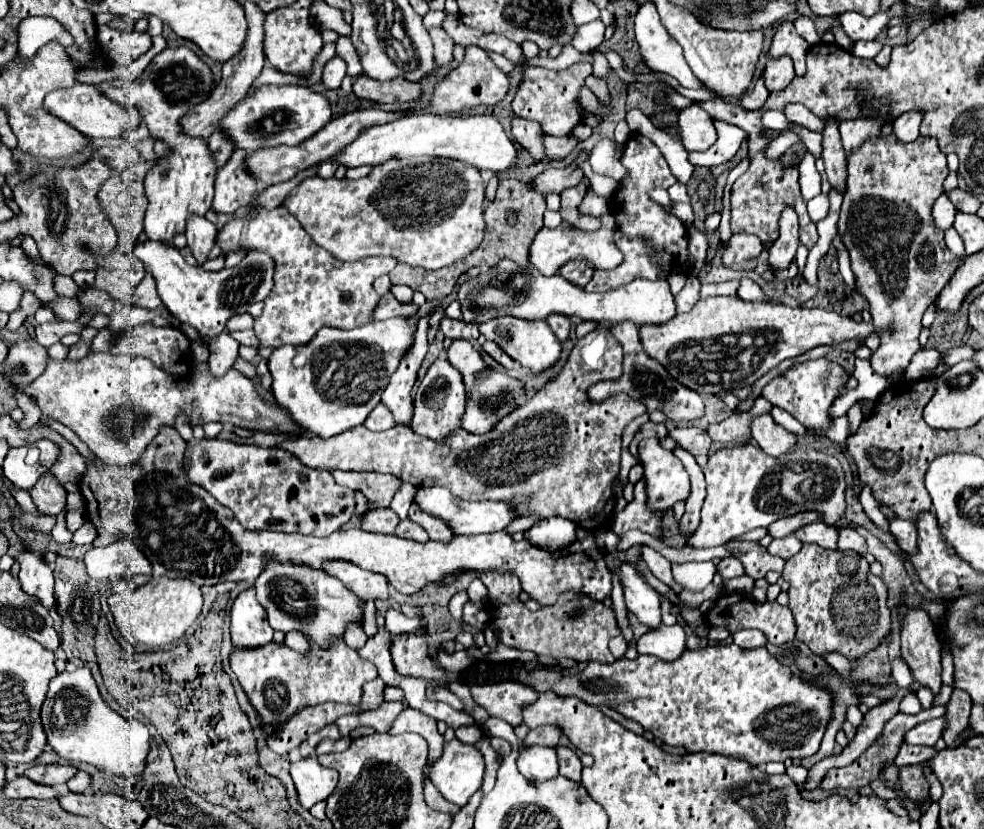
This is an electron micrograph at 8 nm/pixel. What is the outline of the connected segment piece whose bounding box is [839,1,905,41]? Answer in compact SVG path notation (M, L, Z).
M897 1L893 3L887 11L879 11L873 17L863 17L859 13L843 13L841 19L841 27L843 31L853 39L853 41L873 41L877 39L877 35L881 31L887 29L889 21L895 17L903 17L905 15L905 1Z

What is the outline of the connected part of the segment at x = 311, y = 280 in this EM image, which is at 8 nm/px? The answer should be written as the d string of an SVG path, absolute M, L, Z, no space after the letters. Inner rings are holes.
M253 203L241 217L233 217L217 231L215 243L223 251L221 257L225 257L231 251L245 249L247 253L263 251L275 261L275 277L273 277L275 287L269 293L269 297L265 299L265 309L263 309L261 317L257 317L257 323L253 329L255 335L261 339L263 347L267 347L267 345L281 347L287 343L305 345L325 325L339 327L339 329L353 329L353 327L369 323L371 311L375 309L375 305L379 301L379 295L373 289L373 281L381 275L391 273L393 267L397 265L395 257L367 257L367 259L351 261L351 263L333 259L327 251L323 251L321 247L317 247L317 243L313 243L309 239L305 229L297 223L297 219L283 205L275 207L275 209L265 209L265 207L255 207L255 203Z

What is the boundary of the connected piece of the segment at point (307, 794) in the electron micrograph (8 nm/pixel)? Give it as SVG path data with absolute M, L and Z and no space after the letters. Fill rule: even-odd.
M315 755L291 763L291 777L299 793L299 803L311 809L317 801L325 801L337 785L337 771L323 767Z

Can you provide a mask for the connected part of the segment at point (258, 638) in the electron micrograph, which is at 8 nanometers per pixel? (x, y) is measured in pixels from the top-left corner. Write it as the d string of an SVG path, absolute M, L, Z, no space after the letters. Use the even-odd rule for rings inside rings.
M249 587L241 591L229 611L231 619L231 639L235 647L259 647L273 639L273 629L269 627L267 613L255 599L255 589Z

